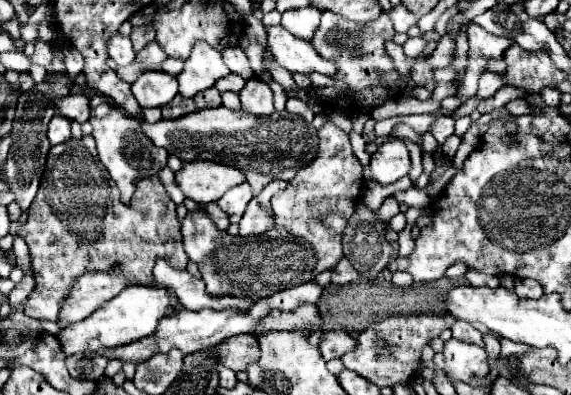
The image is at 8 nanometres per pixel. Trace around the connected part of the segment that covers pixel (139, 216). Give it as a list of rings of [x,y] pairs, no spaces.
[[[92,137],[70,139],[66,143],[50,147],[38,195],[30,205],[28,221],[18,231],[18,235],[24,237],[28,245],[32,275],[36,279],[32,295],[24,301],[24,313],[28,317],[56,323],[60,307],[66,301],[74,279],[78,279],[78,275],[84,275],[86,271],[108,271],[114,265],[122,265],[128,285],[150,285],[152,267],[158,257],[166,257],[166,261],[170,261],[178,269],[186,267],[188,257],[182,249],[176,205],[168,197],[160,177],[154,175],[150,179],[138,179],[138,183],[142,183],[142,187],[136,187],[130,205],[122,203],[116,183],[110,179],[106,167],[98,159],[98,151]]]

